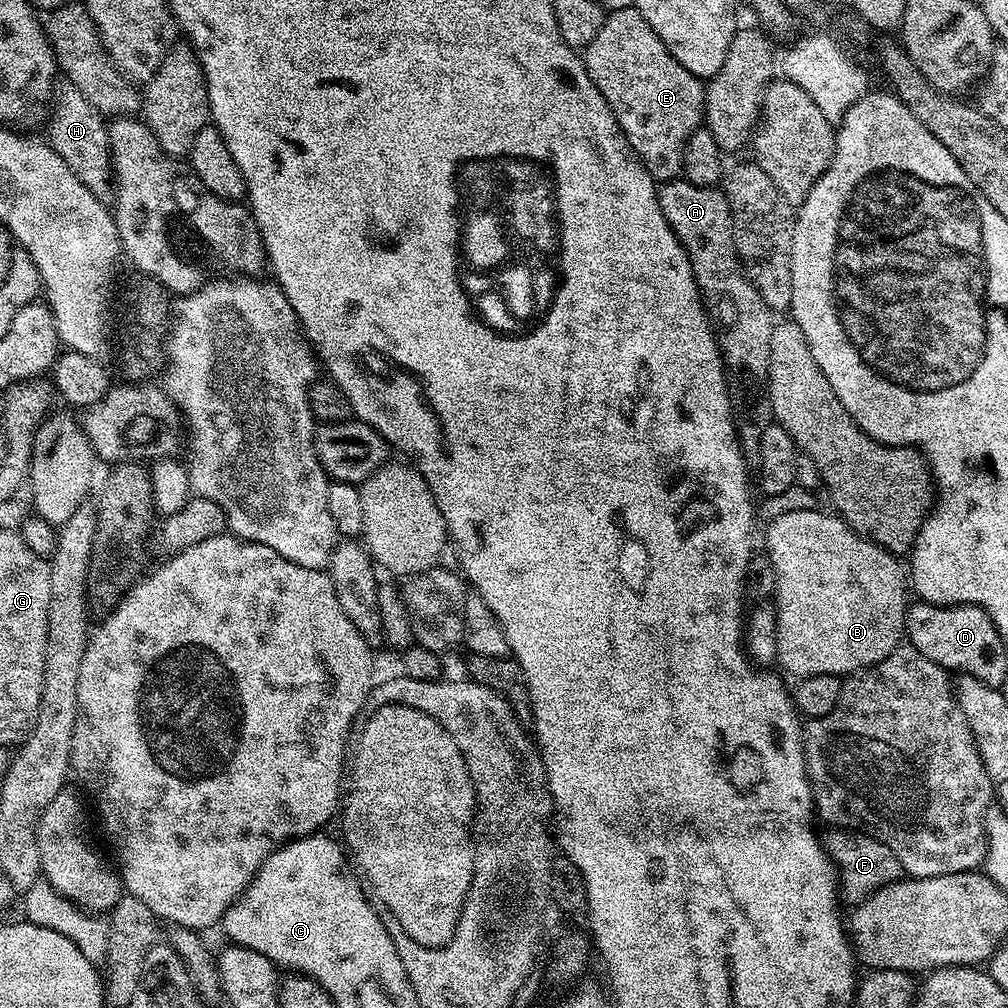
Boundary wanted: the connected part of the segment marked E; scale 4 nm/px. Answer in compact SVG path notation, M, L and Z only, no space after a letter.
M637 8L609 11L602 30L583 49L584 68L606 98L626 142L657 182L677 179L684 167L686 142L704 124L704 90L701 77L682 66L654 34Z

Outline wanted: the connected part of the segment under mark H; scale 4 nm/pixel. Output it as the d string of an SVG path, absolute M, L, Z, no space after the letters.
M64 82L61 83L60 93L59 88L55 93L56 96L56 109L52 112L52 121L48 124L48 136L46 136L46 143L52 147L53 150L56 151L62 158L62 162L66 162L66 166L70 166L70 170L74 170L74 174L78 178L78 182L82 182L82 186L86 186L89 188L95 196L99 196L101 198L107 197L113 191L114 188L114 169L112 167L112 147L110 146L110 142L108 141L108 124L106 123L105 117L101 116L99 112L96 111L94 106L90 106L90 102L86 102L86 98L82 98L82 94L79 90L74 87L74 85Z

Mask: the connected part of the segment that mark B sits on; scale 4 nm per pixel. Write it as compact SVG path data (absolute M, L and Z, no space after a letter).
M815 507L790 510L771 519L768 524L766 551L776 568L776 659L779 667L784 667L795 678L818 674L844 678L865 668L873 668L900 647L905 635L904 614L910 607L906 572L900 569L896 561L899 559L893 553L886 551L881 544L859 536L838 514L818 511Z

